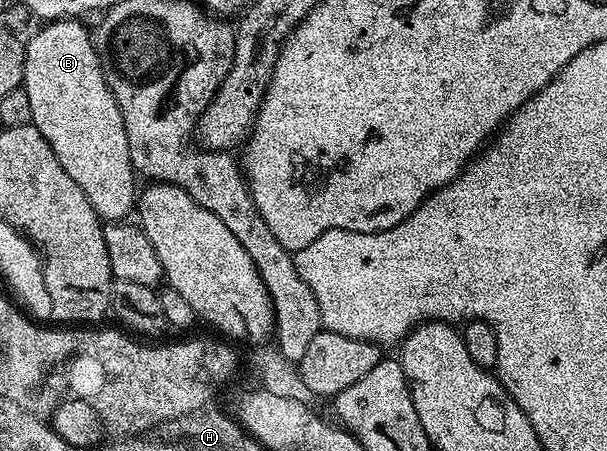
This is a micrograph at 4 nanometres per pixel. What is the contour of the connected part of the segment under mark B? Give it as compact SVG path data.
M65 18L40 25L40 30L25 42L23 52L23 90L29 92L33 107L31 125L36 126L49 140L49 148L61 160L61 168L73 176L77 188L85 192L89 204L99 213L104 223L121 222L132 217L137 206L137 175L131 163L129 140L125 136L125 120L121 108L103 75L103 61L95 50L95 39L82 21Z

